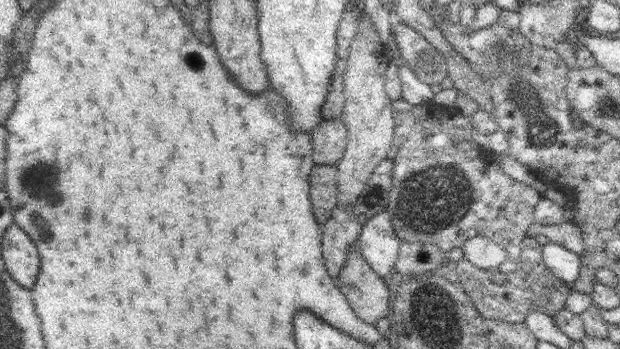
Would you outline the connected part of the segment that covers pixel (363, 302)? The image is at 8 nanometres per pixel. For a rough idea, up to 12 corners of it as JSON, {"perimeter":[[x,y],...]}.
{"perimeter":[[356,248],[334,284],[362,322],[390,316],[392,290]]}

